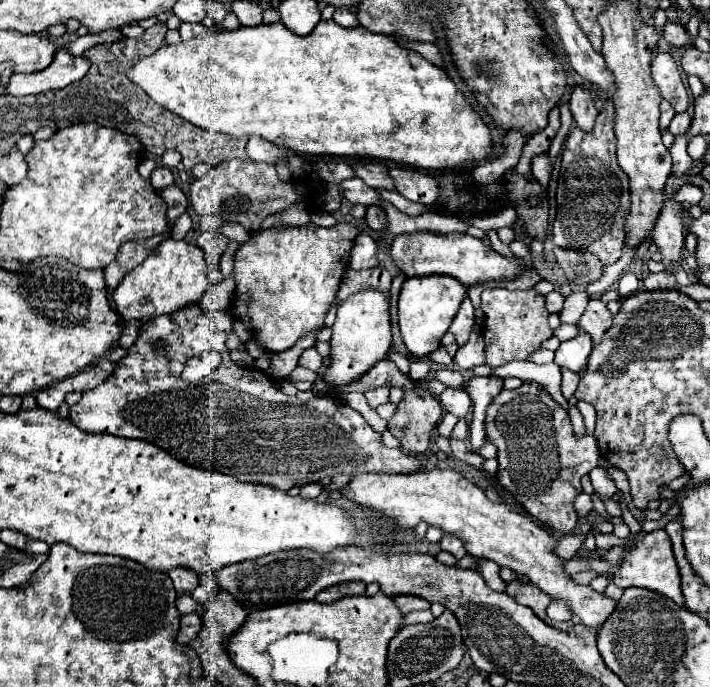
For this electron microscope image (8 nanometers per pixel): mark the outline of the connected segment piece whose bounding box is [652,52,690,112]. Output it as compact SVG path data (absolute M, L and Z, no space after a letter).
M660 52L652 60L652 78L662 92L662 98L668 100L676 112L684 112L688 108L688 104L690 104L688 90L682 82L680 70L670 54Z

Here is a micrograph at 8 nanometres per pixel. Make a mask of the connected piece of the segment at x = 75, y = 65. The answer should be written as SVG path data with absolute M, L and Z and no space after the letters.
M58 48L52 64L34 74L12 74L6 94L28 96L42 94L48 90L60 90L72 82L78 82L90 68L84 56L72 56L68 48Z

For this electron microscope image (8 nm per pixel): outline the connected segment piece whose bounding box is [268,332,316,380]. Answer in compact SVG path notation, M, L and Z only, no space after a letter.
M316 332L314 334L308 334L302 338L302 342L298 342L294 348L286 350L286 352L280 352L280 354L270 354L270 370L268 374L274 378L274 380L284 380L292 374L292 370L296 368L298 364L298 358L300 354L314 346L314 340L316 340Z

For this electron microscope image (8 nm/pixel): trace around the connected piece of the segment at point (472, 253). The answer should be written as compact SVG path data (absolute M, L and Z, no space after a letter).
M412 232L412 234L398 234L390 246L390 256L398 264L398 268L406 276L430 276L430 274L448 274L460 280L464 286L472 286L474 282L486 282L486 280L502 280L502 278L514 278L522 274L524 270L520 264L524 264L520 258L508 260L506 256L486 248L482 240L450 232Z

